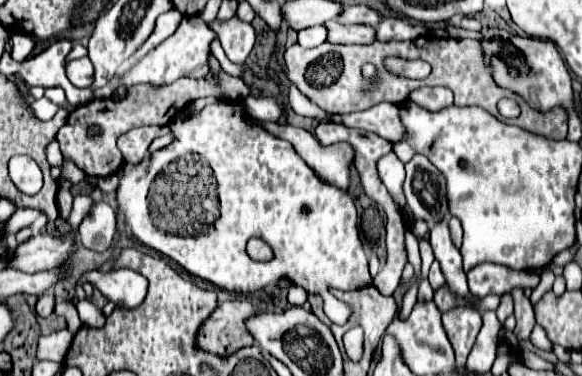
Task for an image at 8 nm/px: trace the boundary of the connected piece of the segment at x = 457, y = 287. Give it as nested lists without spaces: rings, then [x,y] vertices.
[[[441,219],[437,225],[431,227],[429,241],[433,245],[435,259],[441,263],[441,271],[447,279],[449,289],[453,289],[453,293],[457,293],[459,297],[465,297],[467,301],[473,301],[473,295],[469,293],[465,275],[463,275],[459,249],[453,245],[451,235],[449,235],[449,221],[447,219]]]

